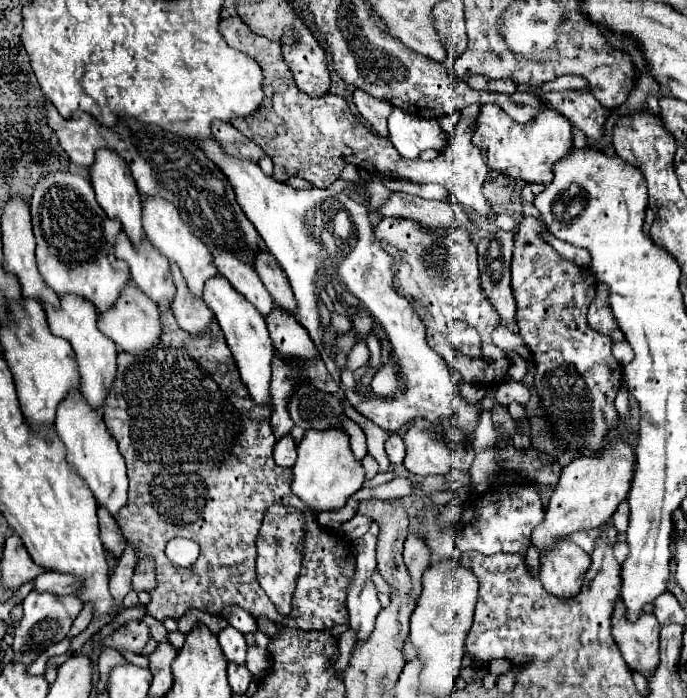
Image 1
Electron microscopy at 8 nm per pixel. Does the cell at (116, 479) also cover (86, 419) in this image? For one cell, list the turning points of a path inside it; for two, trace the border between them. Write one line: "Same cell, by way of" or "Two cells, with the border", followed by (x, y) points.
Same cell, by way of (116, 474)

